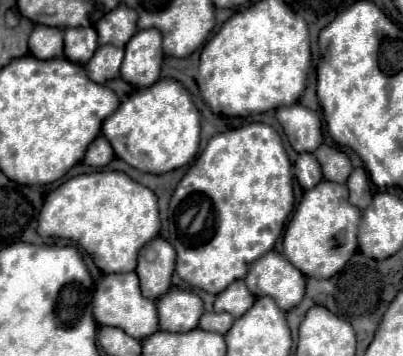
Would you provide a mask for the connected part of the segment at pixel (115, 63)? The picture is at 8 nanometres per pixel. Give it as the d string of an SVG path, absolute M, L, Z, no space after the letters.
M101 45L93 59L89 59L89 63L85 65L89 79L93 79L95 83L107 83L115 77L119 77L119 67L123 61L123 49L113 47L113 45Z

